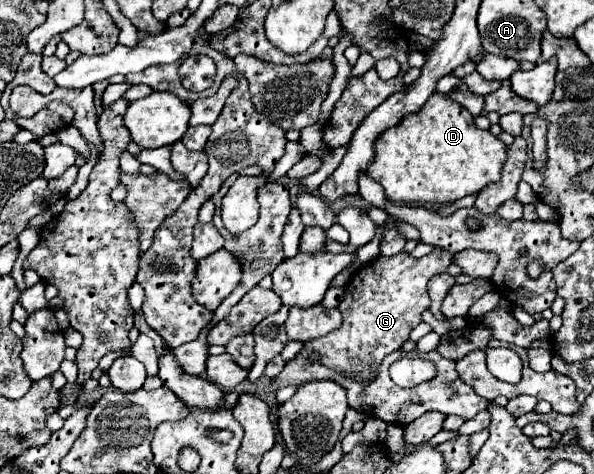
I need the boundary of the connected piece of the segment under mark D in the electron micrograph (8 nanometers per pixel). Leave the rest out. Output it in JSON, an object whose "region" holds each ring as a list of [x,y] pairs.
{"region":[[[433,93],[419,113],[405,115],[375,139],[375,157],[367,167],[367,175],[383,185],[393,203],[451,203],[469,193],[480,192],[484,184],[499,181],[505,157],[505,145],[491,131],[477,129],[467,109],[443,93]]]}

